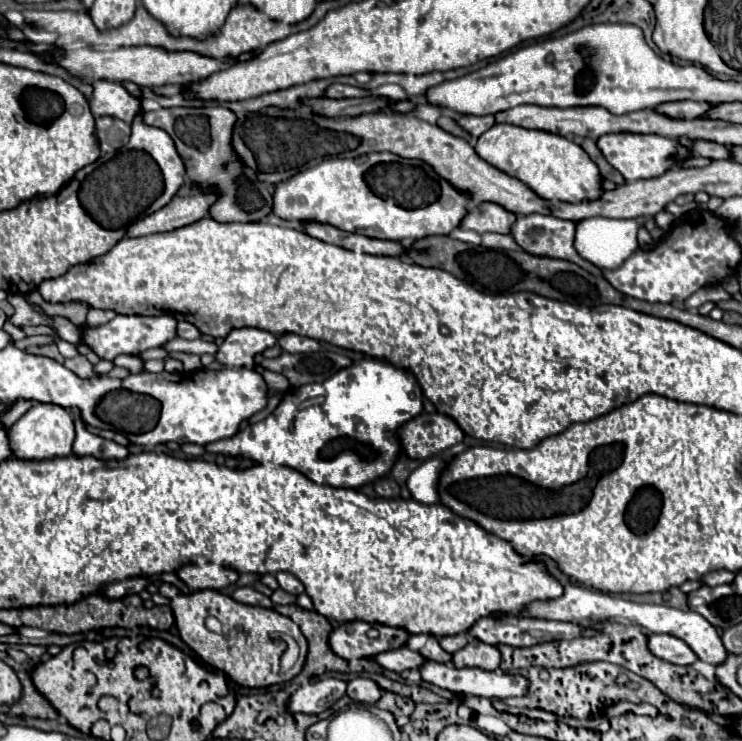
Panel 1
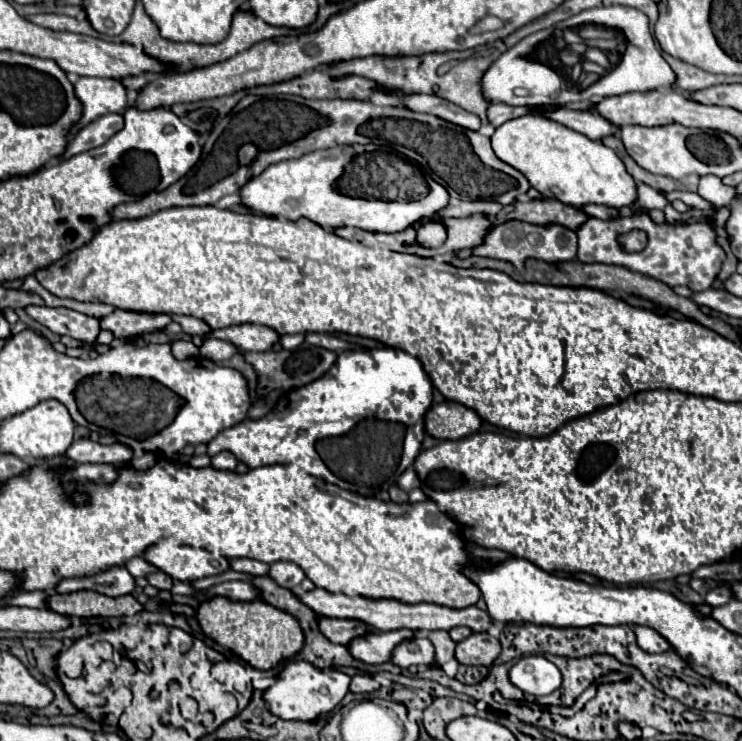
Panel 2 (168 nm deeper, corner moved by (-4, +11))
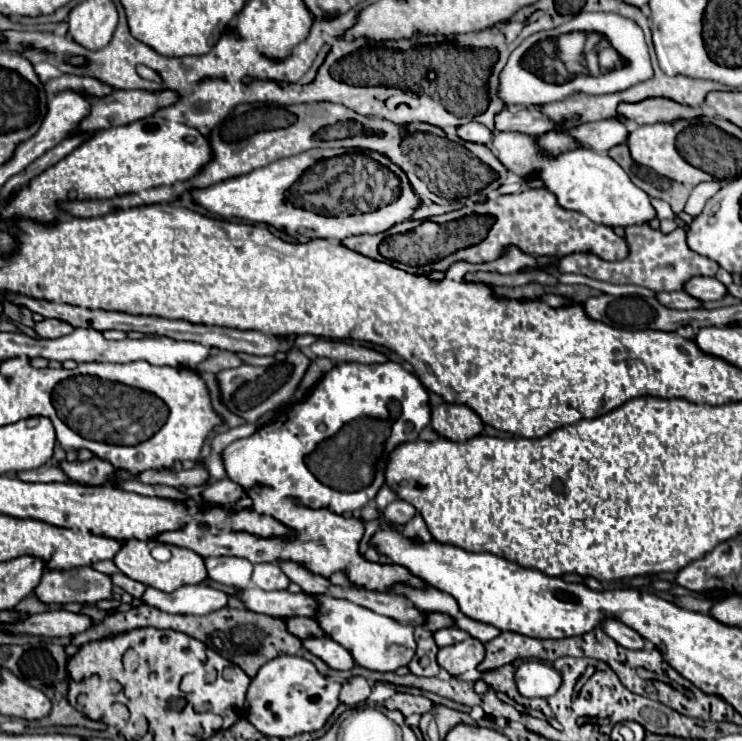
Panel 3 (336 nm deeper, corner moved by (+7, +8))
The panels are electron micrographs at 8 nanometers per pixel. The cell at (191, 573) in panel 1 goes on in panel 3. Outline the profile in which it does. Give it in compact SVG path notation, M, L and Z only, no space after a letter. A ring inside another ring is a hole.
M127 540L113 560L115 560L117 568L125 576L129 576L129 578L133 578L137 582L143 582L143 584L147 584L151 588L163 590L163 592L173 592L173 590L177 590L183 584L199 584L199 582L203 582L207 578L205 560L199 554L195 554L193 550L179 548L179 546L169 546L171 558L167 562L157 562L151 556L151 550L155 546L157 546L155 540L145 540L145 542L141 542L141 540Z

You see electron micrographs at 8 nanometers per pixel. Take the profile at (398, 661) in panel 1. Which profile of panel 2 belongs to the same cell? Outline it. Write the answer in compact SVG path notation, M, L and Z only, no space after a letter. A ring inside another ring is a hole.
M396 629L388 633L366 633L360 637L354 637L348 643L348 651L354 659L366 663L366 665L378 665L390 661L392 645L400 641L400 637L414 637L410 629Z

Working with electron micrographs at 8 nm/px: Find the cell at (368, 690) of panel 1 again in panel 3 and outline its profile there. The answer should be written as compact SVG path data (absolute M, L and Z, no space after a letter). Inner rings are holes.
M355 676L343 684L339 700L347 706L357 706L357 704L365 702L369 698L369 694L371 694L371 688L369 688L367 680L361 676Z

